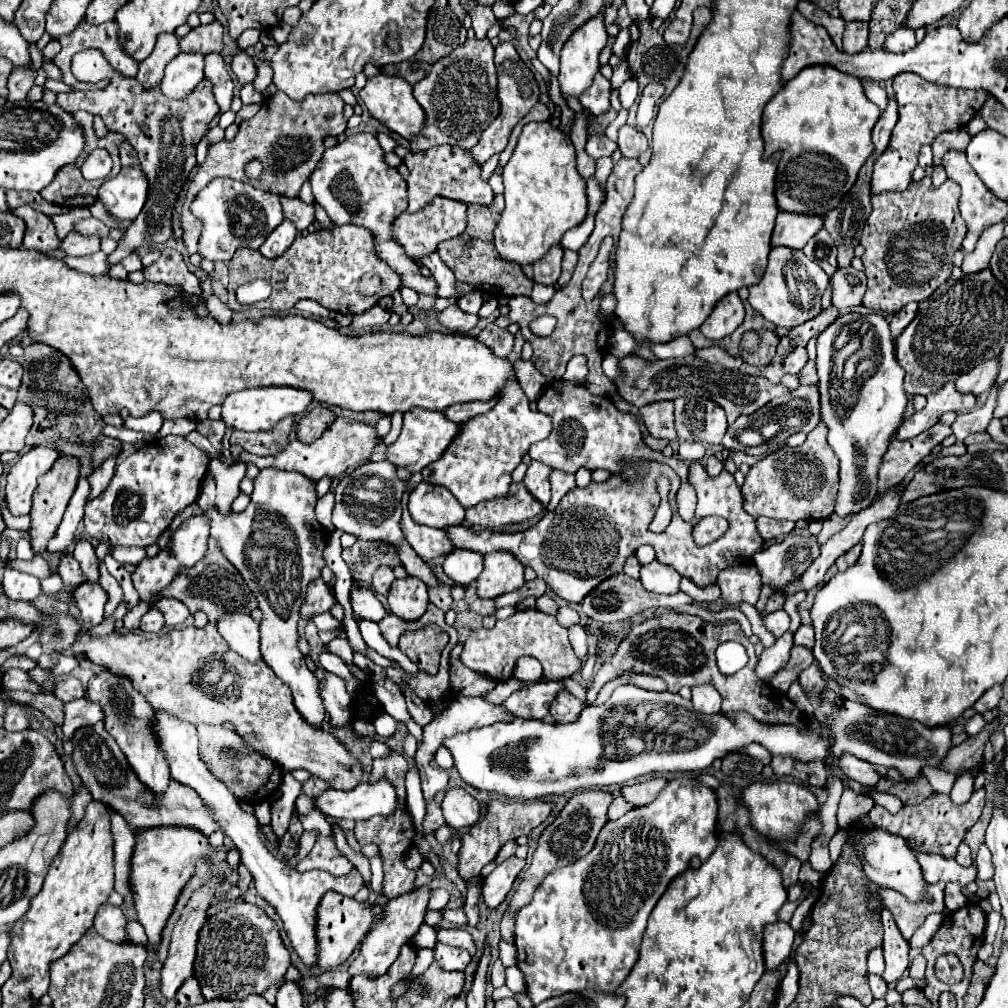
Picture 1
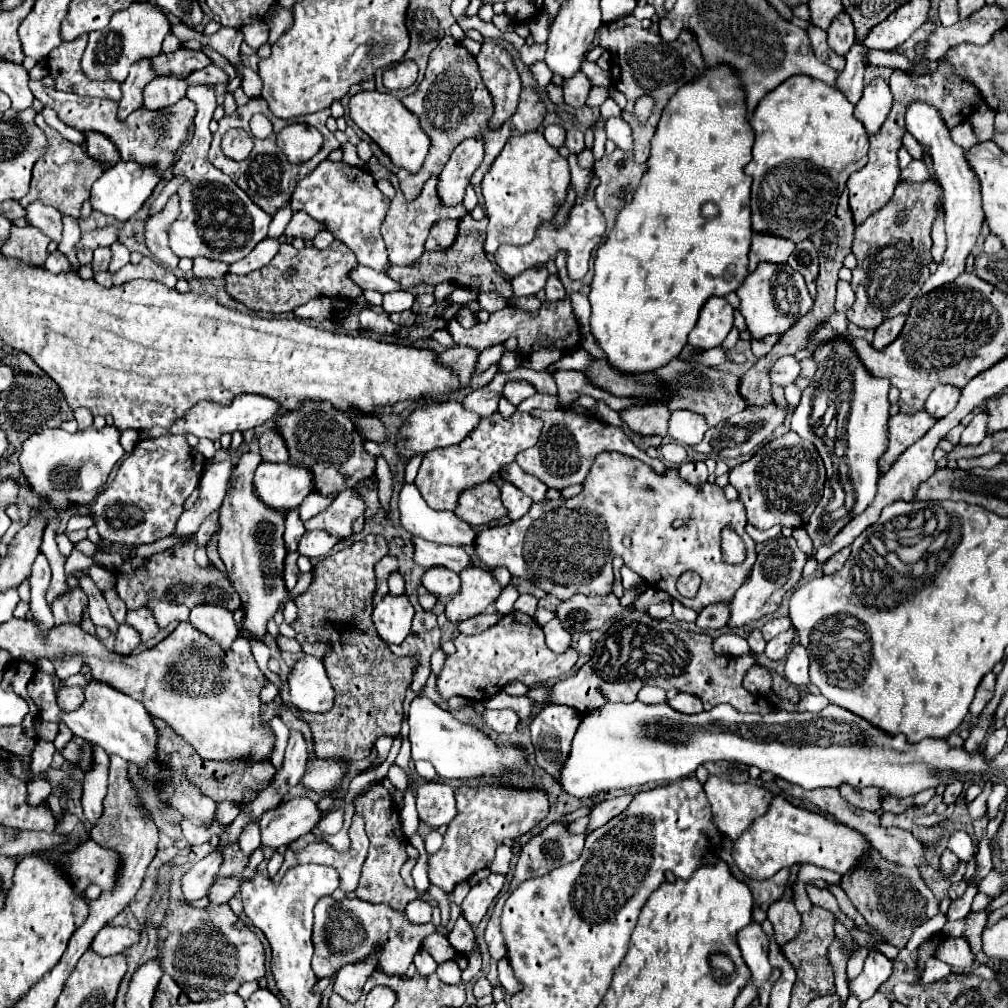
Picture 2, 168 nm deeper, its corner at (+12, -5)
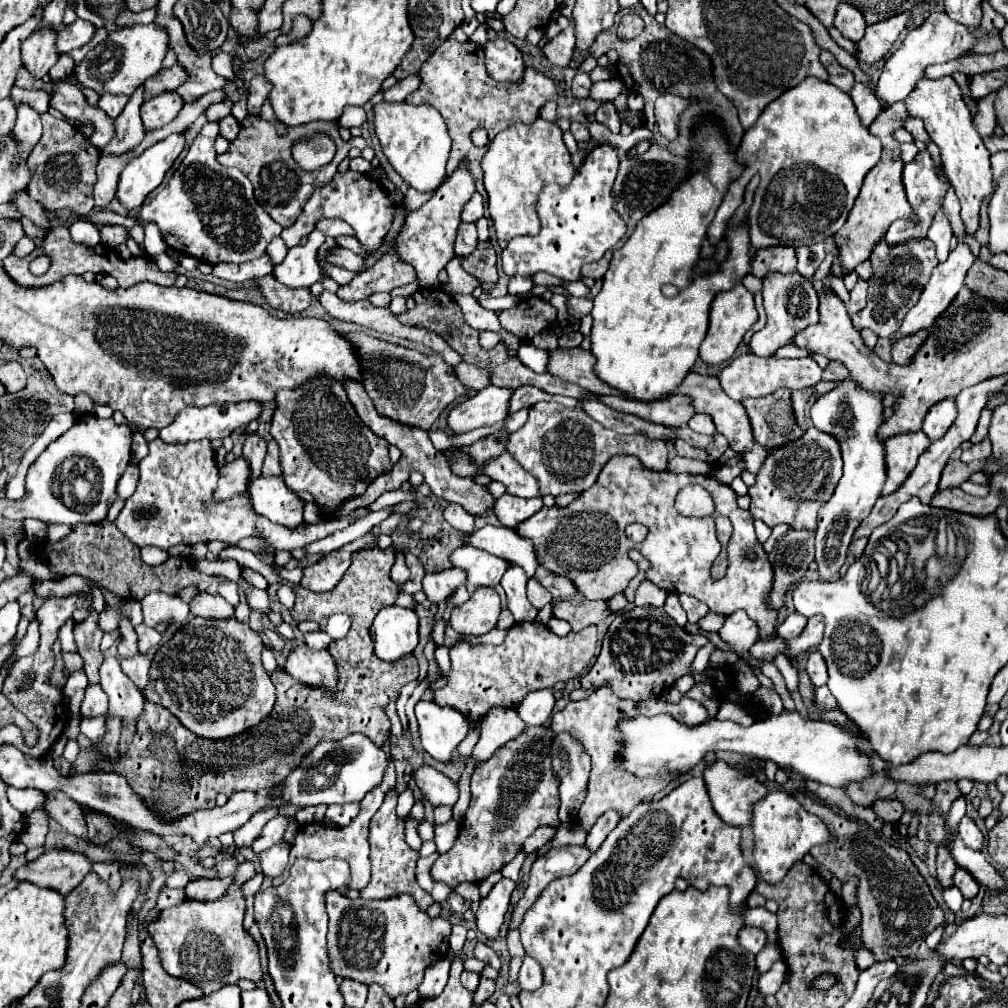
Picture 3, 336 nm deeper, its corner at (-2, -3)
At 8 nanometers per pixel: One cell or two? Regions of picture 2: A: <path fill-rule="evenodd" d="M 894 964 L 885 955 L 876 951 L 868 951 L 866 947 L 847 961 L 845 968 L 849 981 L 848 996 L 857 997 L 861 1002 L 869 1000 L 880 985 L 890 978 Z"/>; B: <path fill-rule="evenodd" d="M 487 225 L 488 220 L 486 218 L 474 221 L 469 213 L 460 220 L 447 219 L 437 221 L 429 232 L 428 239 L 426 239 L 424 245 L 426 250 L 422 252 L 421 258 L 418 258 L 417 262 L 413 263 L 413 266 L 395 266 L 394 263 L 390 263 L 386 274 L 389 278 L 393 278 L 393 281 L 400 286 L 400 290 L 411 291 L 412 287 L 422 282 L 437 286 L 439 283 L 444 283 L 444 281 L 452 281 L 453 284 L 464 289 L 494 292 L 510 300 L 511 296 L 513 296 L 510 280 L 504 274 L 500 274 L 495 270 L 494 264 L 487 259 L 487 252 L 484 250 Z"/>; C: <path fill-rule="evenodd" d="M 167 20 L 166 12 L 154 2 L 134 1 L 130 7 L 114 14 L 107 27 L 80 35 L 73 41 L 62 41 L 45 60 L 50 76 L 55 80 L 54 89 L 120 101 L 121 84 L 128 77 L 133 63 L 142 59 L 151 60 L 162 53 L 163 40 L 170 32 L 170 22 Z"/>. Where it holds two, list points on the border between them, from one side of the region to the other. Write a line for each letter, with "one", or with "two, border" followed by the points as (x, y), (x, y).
A: two, border (869, 952), (864, 959), (861, 972), (850, 980)
B: two, border (460, 220), (457, 225), (456, 237), (450, 246), (438, 251), (426, 250)
C: two, border (88, 34), (80, 59), (80, 69), (92, 79), (112, 79), (120, 84)

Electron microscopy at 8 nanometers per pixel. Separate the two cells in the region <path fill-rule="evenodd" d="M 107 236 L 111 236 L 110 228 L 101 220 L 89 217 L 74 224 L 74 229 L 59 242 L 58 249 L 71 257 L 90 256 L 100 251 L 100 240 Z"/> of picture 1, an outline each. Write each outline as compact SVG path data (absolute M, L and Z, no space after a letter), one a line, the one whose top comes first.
M89 217L86 220L82 219L74 224L74 230L83 236L98 236L100 240L111 236L110 228L105 226L101 220Z
M73 229L59 242L58 249L63 250L67 256L85 257L99 252L99 245L98 236L83 236Z

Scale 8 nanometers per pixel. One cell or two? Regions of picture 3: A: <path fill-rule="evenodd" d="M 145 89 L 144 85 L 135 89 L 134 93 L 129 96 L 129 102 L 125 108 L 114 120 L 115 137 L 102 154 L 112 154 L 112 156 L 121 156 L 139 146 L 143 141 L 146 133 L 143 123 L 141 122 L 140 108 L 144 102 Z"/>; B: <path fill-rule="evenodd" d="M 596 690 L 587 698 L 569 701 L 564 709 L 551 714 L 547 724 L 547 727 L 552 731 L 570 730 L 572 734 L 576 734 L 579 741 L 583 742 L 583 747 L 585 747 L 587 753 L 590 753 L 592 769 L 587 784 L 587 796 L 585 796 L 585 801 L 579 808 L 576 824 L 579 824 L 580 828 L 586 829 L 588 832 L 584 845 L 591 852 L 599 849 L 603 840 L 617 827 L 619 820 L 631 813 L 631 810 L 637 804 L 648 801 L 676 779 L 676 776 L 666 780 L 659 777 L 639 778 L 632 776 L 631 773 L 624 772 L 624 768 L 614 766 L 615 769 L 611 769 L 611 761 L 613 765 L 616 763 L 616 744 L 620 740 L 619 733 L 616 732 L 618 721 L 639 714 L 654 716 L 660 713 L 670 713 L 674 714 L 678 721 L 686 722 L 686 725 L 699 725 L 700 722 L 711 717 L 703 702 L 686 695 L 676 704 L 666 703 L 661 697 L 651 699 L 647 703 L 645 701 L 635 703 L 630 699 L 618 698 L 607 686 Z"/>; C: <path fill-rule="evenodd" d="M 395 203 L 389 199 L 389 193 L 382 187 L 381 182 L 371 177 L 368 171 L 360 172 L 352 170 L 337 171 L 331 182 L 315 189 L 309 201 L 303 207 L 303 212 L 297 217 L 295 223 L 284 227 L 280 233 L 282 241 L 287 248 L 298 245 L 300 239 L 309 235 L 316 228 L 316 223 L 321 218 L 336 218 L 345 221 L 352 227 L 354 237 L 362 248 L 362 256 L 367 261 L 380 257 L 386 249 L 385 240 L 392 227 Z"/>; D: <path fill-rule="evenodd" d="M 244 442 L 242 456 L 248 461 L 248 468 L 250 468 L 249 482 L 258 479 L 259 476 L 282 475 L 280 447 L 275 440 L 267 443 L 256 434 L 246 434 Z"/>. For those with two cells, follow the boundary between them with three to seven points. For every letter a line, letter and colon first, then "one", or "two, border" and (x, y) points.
A: one
B: two, border (622, 816), (614, 808), (608, 809), (595, 821), (588, 831)
C: one
D: two, border (268, 443), (261, 468), (262, 475)

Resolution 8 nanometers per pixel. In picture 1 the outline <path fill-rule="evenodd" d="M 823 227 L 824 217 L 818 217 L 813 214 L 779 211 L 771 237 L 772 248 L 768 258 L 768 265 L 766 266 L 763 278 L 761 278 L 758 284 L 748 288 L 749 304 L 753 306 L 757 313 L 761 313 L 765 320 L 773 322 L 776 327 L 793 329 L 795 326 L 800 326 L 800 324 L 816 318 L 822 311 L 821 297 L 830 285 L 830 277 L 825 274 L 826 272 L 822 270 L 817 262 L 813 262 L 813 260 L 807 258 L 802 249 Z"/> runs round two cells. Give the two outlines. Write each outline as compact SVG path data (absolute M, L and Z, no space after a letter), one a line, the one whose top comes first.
M779 211L771 237L771 247L803 249L824 227L824 217Z
M772 247L768 265L758 284L750 286L748 302L765 320L777 327L795 328L816 318L822 311L821 297L830 285L830 277L817 262L805 256L802 249Z

